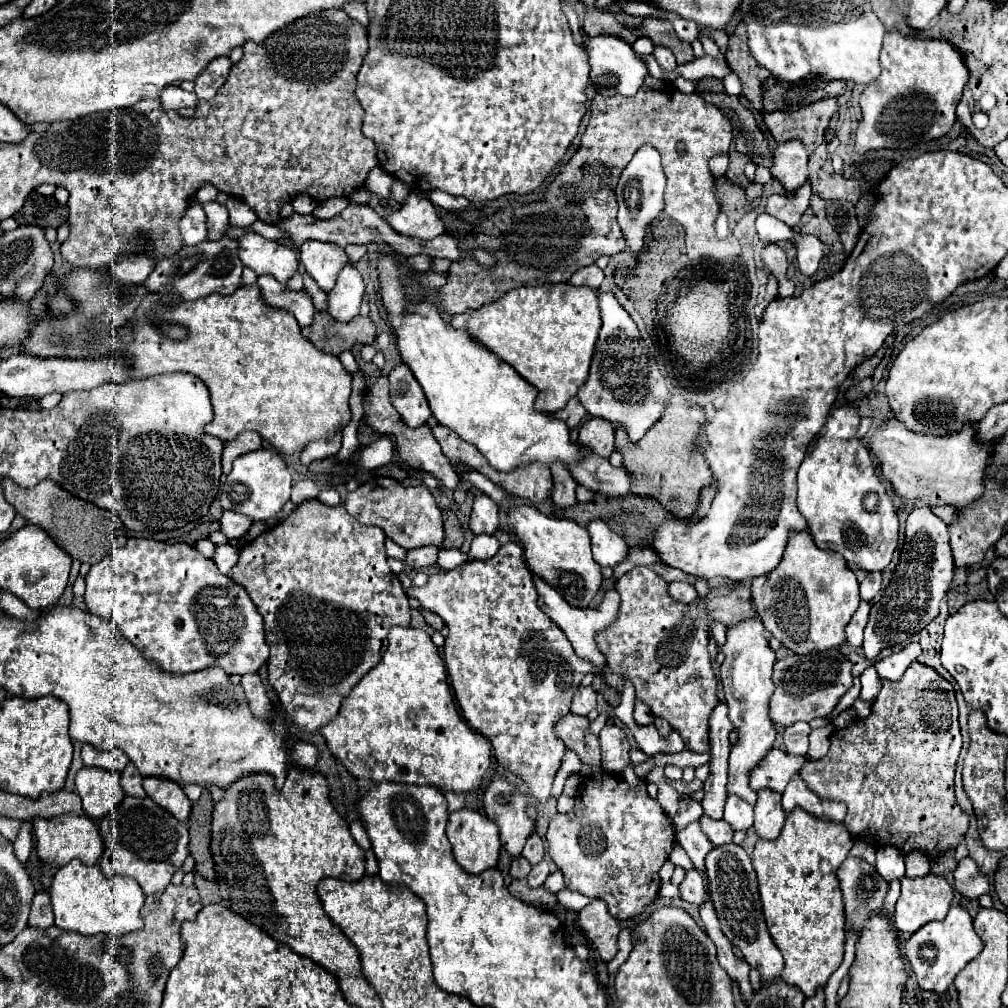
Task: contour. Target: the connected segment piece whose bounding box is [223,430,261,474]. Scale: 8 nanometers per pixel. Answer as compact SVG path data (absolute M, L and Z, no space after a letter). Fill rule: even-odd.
M241 432L235 440L231 442L225 442L225 448L223 448L223 474L229 474L231 472L231 464L235 458L247 454L247 452L253 452L253 450L259 450L261 448L261 436L257 432Z

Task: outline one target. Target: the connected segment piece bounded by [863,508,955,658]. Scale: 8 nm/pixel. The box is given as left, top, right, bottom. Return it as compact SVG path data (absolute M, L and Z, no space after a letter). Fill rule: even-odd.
M915 508L907 518L905 546L899 554L893 580L883 592L883 598L871 608L863 640L865 656L875 658L883 648L907 644L915 632L925 628L939 614L939 604L949 590L953 570L955 564L949 546L947 524L929 508Z

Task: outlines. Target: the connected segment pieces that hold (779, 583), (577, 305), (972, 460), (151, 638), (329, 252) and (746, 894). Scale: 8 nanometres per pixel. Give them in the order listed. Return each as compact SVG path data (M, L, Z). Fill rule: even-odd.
M795 532L789 538L779 568L751 580L751 592L763 626L799 656L839 648L845 642L845 626L861 602L859 582L845 560L819 550L809 532Z
M549 284L537 288L517 288L513 292L507 292L501 300L487 304L485 308L477 308L461 316L453 316L451 324L455 328L469 330L473 338L481 340L493 354L497 354L501 360L511 364L523 380L527 380L531 386L539 390L535 408L539 412L551 414L565 408L569 398L577 396L579 386L585 384L593 348L601 328L601 314L599 314L597 292L593 288L589 286L577 288L571 284Z
M891 416L887 424L877 430L871 440L871 450L879 458L883 478L891 482L895 494L905 502L917 502L929 508L935 504L951 504L961 508L977 500L977 494L981 494L983 488L983 472L991 456L989 442L977 442L975 426L971 424L965 424L965 428L953 436L917 436L915 432L909 432L895 416Z
M129 538L123 548L113 550L101 562L93 564L85 582L87 590L83 600L87 610L113 622L143 656L155 660L169 674L189 674L211 666L227 674L247 674L257 672L269 658L263 618L245 588L223 576L213 560L205 558L189 544Z
M315 240L301 244L301 264L323 292L333 290L339 272L349 262L351 260L341 246L327 244L327 242L315 242Z
M737 844L717 846L705 856L705 874L709 880L711 900L713 900L717 918L721 922L723 934L729 938L729 942L735 948L741 950L743 960L759 972L761 984L771 984L773 980L781 978L783 956L779 948L773 944L771 934L767 932L759 890L757 890L757 876L751 866L749 854Z

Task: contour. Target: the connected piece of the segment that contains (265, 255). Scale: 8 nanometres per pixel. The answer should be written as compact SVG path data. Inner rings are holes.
M253 230L245 232L237 240L237 246L239 258L245 266L255 270L255 274L271 274L283 284L299 266L297 254L289 246L283 242L267 240Z

